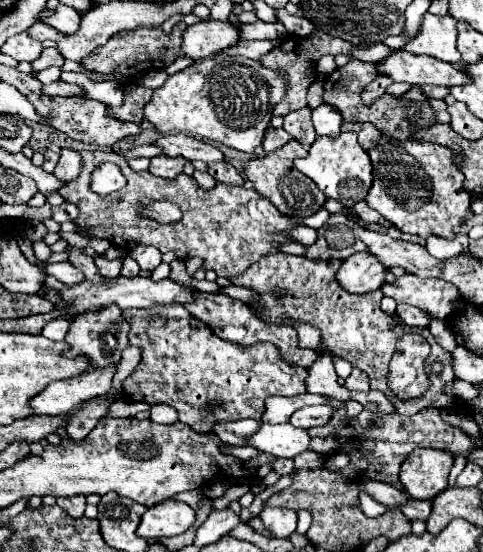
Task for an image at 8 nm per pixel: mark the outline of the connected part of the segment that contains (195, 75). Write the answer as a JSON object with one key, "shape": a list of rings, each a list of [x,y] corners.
{"shape":[[[218,53],[212,57],[206,57],[202,61],[194,61],[190,67],[170,75],[158,91],[154,91],[150,103],[144,107],[144,117],[160,131],[160,133],[184,133],[202,137],[208,141],[224,143],[228,147],[234,147],[244,153],[254,153],[256,147],[260,147],[264,139],[264,131],[270,125],[272,107],[282,99],[286,91],[284,77],[278,75],[272,69],[264,69],[262,63],[256,63],[252,59],[244,59],[238,55],[226,55]]]}

